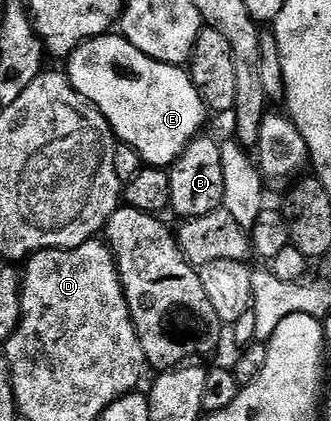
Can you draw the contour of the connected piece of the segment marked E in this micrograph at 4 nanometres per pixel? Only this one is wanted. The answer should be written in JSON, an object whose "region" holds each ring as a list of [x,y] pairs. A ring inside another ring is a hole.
{"region":[[[107,33],[95,39],[89,39],[87,43],[81,43],[68,56],[69,63],[70,83],[96,109],[100,109],[102,116],[110,122],[115,136],[123,144],[126,142],[125,146],[129,150],[137,151],[138,158],[143,164],[163,169],[169,168],[186,152],[190,142],[198,138],[203,130],[202,122],[205,121],[206,115],[208,116],[208,108],[203,103],[185,66],[172,67],[167,63],[160,63],[140,53],[136,45],[132,45],[116,33]]]}

